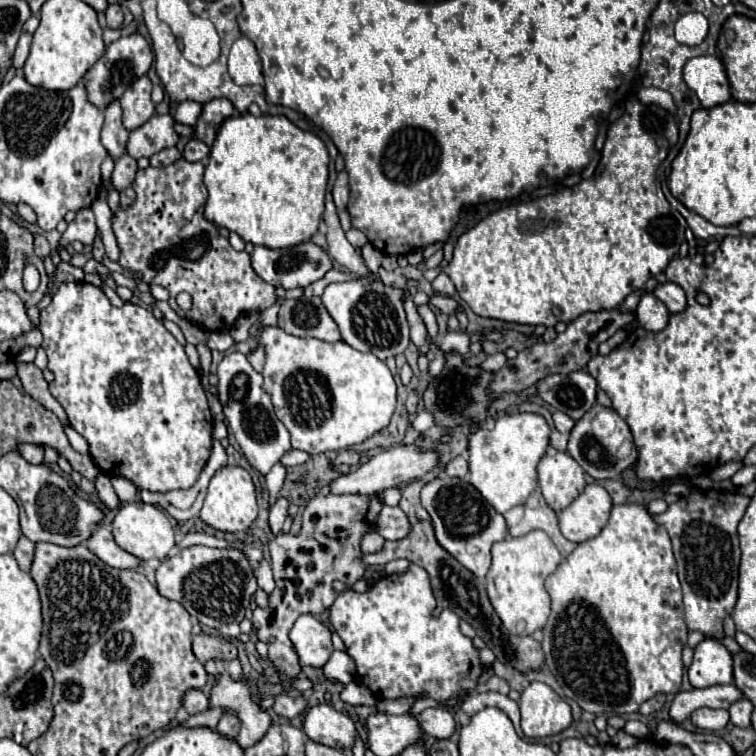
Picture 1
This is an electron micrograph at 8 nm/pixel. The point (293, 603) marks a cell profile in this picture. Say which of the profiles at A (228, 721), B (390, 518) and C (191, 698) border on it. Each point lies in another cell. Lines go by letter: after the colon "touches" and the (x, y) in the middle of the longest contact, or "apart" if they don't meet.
A: apart
B: touches (377, 515)
C: apart

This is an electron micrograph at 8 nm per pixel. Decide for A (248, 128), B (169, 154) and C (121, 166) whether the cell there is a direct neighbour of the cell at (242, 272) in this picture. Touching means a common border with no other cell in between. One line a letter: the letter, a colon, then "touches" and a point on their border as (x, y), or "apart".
A: touches (206, 199)
B: touches (166, 165)
C: touches (134, 177)

